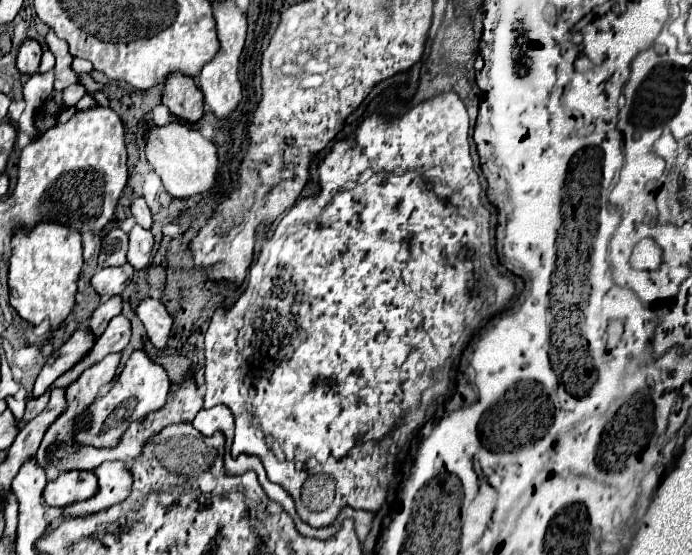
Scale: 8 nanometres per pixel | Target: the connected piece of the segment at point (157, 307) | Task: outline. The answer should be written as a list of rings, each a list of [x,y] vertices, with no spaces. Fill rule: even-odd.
[[[145,298],[145,300],[139,302],[135,312],[145,326],[151,344],[157,350],[165,350],[165,346],[169,342],[169,336],[171,336],[171,328],[173,328],[173,318],[169,316],[169,312],[161,304],[161,300]]]

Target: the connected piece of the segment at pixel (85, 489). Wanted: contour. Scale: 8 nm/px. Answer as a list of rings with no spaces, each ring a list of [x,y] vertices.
[[[93,470],[63,472],[55,482],[47,482],[43,494],[49,506],[65,508],[73,502],[93,498],[93,494],[97,494],[97,476]]]

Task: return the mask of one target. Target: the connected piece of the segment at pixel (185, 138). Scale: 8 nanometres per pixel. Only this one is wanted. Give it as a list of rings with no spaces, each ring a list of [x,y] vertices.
[[[167,124],[161,128],[153,128],[149,134],[145,134],[147,148],[145,156],[149,164],[155,168],[155,172],[161,176],[163,186],[167,192],[175,198],[189,198],[195,194],[209,192],[217,186],[217,170],[219,170],[219,156],[217,146],[203,138],[199,130],[189,128],[187,124]]]

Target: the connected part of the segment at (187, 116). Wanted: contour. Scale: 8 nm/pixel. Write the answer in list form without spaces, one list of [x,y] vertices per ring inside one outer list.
[[[173,74],[167,78],[165,92],[163,92],[163,104],[175,114],[177,118],[183,118],[189,124],[195,124],[203,118],[205,102],[203,94],[197,88],[195,80],[183,74]]]

